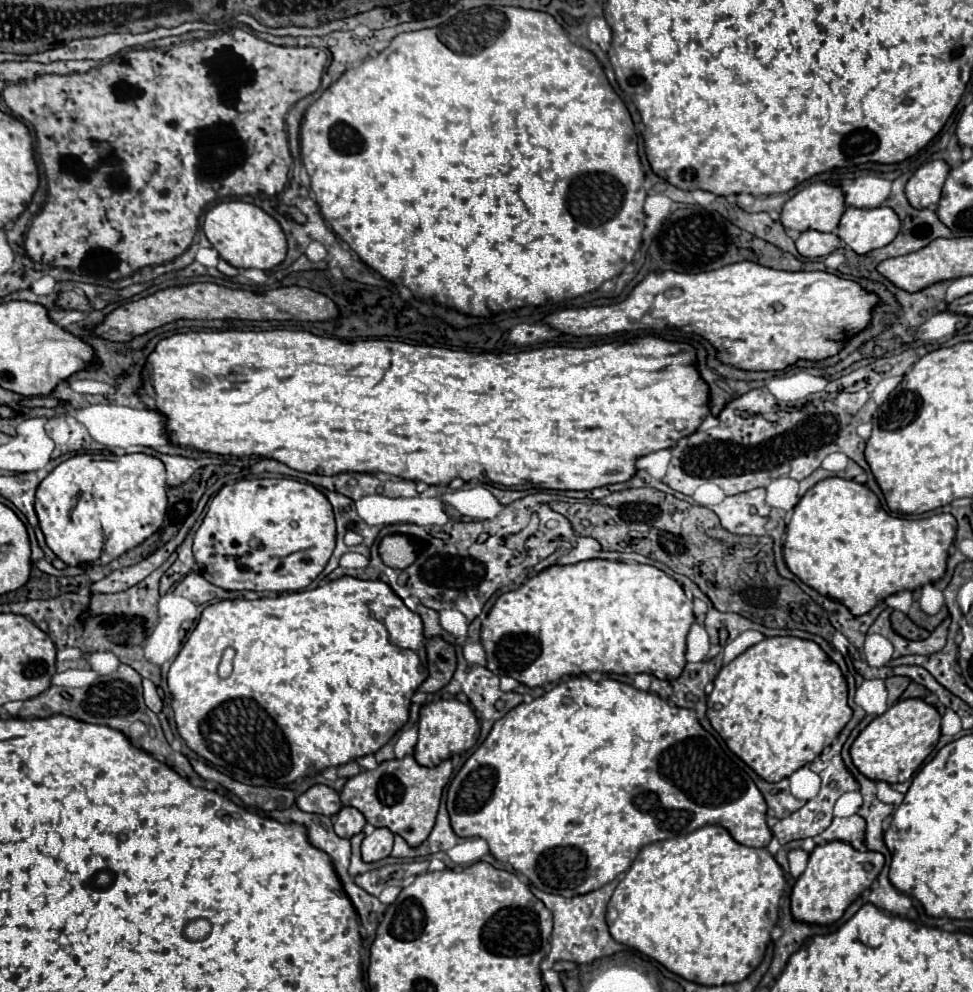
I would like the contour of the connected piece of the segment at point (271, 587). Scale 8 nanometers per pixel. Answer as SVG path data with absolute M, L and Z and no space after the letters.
M255 478L223 486L213 498L193 542L195 562L205 580L223 590L255 592L295 592L307 588L327 566L333 548L335 518L329 500L315 486L289 478Z

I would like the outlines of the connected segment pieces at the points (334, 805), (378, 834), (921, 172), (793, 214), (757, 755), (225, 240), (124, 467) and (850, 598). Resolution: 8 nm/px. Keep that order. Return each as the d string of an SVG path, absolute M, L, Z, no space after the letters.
M315 784L307 792L297 796L297 806L303 812L317 812L317 814L325 814L325 816L335 816L343 804L339 800L339 794L333 788L329 788L325 784Z
M375 828L371 834L363 838L361 852L365 862L377 862L381 858L387 858L393 848L393 832L387 828Z
M931 160L917 168L905 186L905 194L911 206L927 208L931 204L937 204L947 174L949 166L945 160Z
M815 182L799 190L793 198L789 198L781 212L781 222L785 228L803 232L803 230L819 230L819 232L835 232L845 210L845 196L839 186L831 186L825 182Z
M773 636L747 648L721 668L713 684L713 692L707 696L711 726L727 742L729 750L767 782L789 778L795 770L813 762L839 736L853 714L847 704L847 682L839 666L815 642L795 636Z
M223 200L207 210L203 232L219 256L235 268L271 270L281 264L287 254L287 242L279 222L259 206L243 200Z
M125 454L117 460L71 456L39 484L35 500L47 546L69 566L109 564L139 546L163 524L165 508L165 466L147 454Z
M829 476L797 502L787 524L783 558L801 582L839 600L859 616L895 592L937 582L945 574L947 550L955 532L957 520L951 514L919 520L897 518L881 508L879 498L865 484Z

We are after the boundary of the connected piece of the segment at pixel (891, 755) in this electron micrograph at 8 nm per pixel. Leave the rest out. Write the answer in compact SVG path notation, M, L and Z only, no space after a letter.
M907 698L893 704L885 714L877 716L853 742L851 758L857 770L869 780L885 780L889 784L909 780L933 752L941 736L941 716L935 706L921 698Z

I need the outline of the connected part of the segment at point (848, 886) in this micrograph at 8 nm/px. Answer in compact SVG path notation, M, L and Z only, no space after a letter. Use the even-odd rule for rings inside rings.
M833 840L815 846L809 854L809 864L805 872L793 886L791 892L791 912L795 920L809 922L809 924L833 924L845 912L845 908L871 886L871 882L879 876L885 858L881 852L859 852L849 842Z

